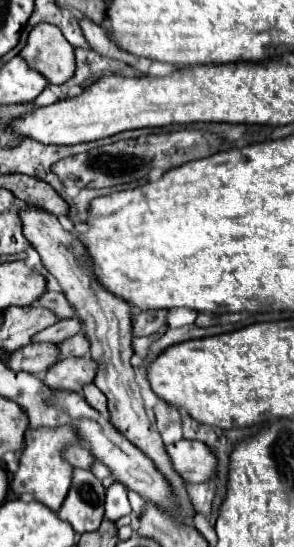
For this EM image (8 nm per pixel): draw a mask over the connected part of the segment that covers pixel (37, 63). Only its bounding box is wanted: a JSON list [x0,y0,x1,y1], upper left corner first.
[19,23,75,85]

